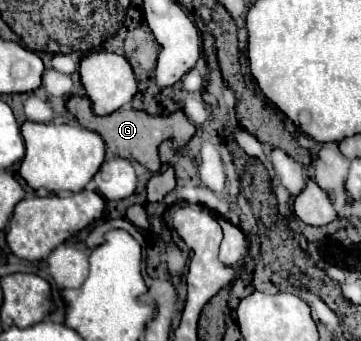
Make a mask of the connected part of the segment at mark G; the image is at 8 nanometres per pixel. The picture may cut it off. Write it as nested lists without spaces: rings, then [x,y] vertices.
[[[72,96],[68,100],[68,110],[78,118],[78,122],[88,128],[98,132],[106,146],[120,158],[124,160],[134,160],[140,162],[142,166],[146,166],[152,172],[160,170],[160,158],[158,158],[158,146],[164,140],[178,140],[178,142],[186,142],[194,136],[194,124],[186,118],[186,114],[182,110],[176,110],[168,116],[152,116],[148,112],[142,110],[116,110],[112,116],[96,116],[92,112],[92,102],[88,98],[82,96]]]

